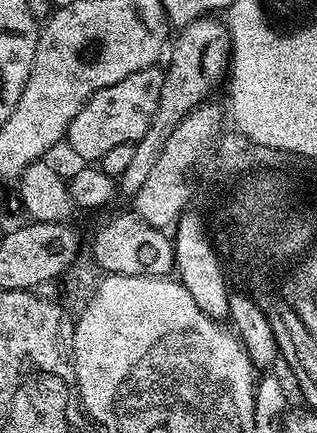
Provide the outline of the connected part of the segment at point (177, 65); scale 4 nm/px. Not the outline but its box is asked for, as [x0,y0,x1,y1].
[118,17,230,201]

